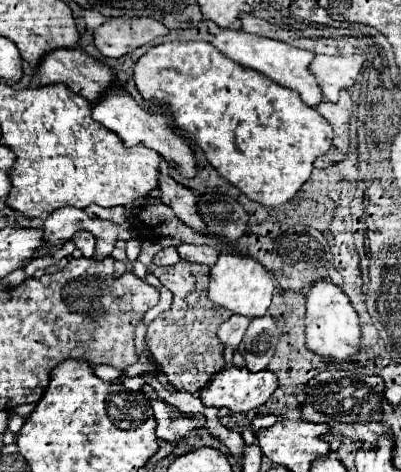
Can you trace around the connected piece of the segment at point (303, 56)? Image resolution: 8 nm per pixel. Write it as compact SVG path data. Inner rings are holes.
M223 29L219 35L215 35L211 39L211 43L227 57L231 57L233 61L241 63L243 67L249 67L253 71L263 73L265 77L273 79L275 83L293 89L301 95L301 99L309 105L309 107L317 107L319 101L323 101L323 93L319 89L319 83L315 81L315 75L309 71L311 61L315 59L315 53L311 51L303 51L297 47L291 47L287 43L275 41L275 39L267 39L267 37L259 37L259 35L251 35L245 31L233 31L233 29Z

